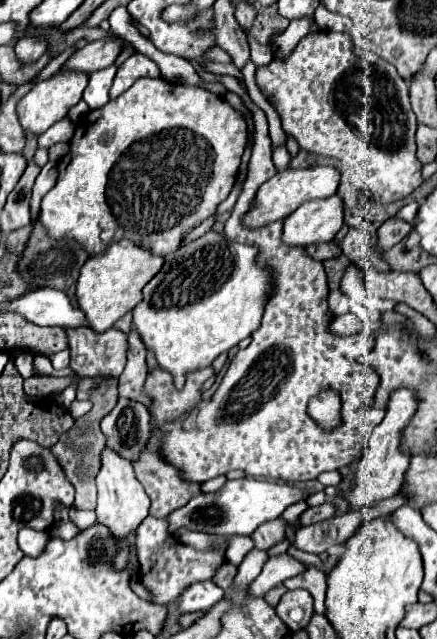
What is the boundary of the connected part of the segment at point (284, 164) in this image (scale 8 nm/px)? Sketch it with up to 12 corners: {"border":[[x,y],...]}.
{"border":[[286,148],[274,150],[274,164],[278,170],[288,170],[292,156]]}

